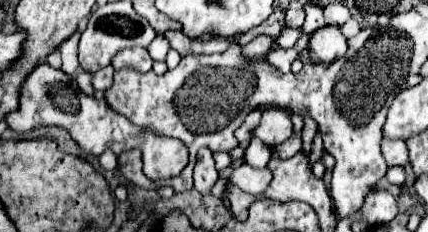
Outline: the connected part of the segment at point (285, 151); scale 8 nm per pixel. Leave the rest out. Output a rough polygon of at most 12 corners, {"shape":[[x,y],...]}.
{"shape":[[295,135],[273,149],[275,159],[289,159],[301,149]]}

